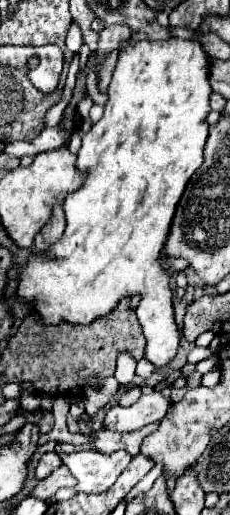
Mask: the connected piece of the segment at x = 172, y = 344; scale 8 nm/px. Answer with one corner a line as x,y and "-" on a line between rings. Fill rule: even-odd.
168,39
168,41
136,41
136,43
122,43
122,53
118,57
114,75
112,75
112,83
108,87
108,101
104,105
104,115
98,123
92,125
90,131
80,131
78,135
82,137
82,147
78,151
78,161
76,161
76,169
78,173
86,175
86,181
82,183
80,189
76,189
74,193
68,193
66,201
64,201
64,215
66,215
66,229
64,235
52,245
52,249
48,249
46,253
38,253
38,255
30,255
26,261
26,267
20,267
18,271
18,299
24,301
34,313
38,313
44,321
44,325
60,325
60,323
68,323
68,325
90,325
92,321
96,321
98,317
106,317
108,313
112,313
116,309
116,305
126,299
126,297
134,297
140,295
140,305
138,305
138,321
142,325
142,333
146,337
146,346
144,349
144,359
148,359
154,367
166,367
178,353
178,343
180,343
180,331
178,325
174,321
174,307
172,307
172,291
170,291
170,277
166,273
166,269
162,267
162,249
164,249
164,241
170,233
170,221
176,213
176,205
186,189
186,183
190,181
190,177
194,175
194,171
202,165
202,149
208,137
208,123
206,117
210,113
210,83
208,83
208,55
204,53
202,45
194,39
184,41
184,39

